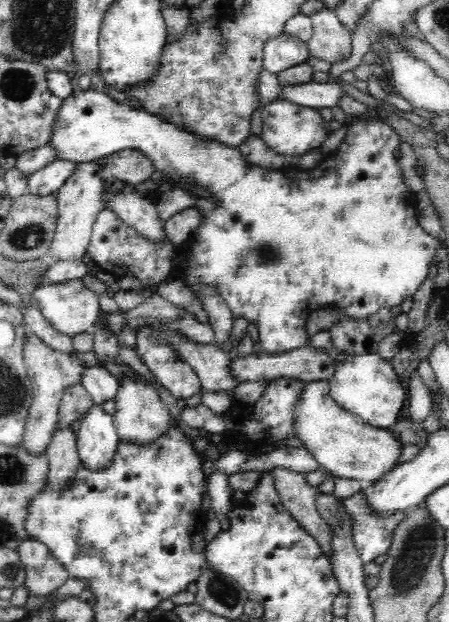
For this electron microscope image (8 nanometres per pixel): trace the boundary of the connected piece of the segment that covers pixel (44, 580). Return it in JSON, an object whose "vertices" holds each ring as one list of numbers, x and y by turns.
{"vertices":[[33,539,21,541,18,548,18,555,24,564,26,570,25,588,29,590,29,596,47,596,57,592,60,586,63,586,70,578,67,569,52,554,49,548]]}

